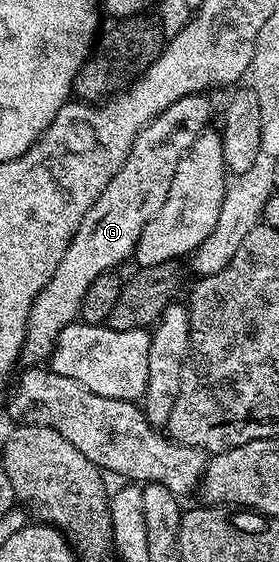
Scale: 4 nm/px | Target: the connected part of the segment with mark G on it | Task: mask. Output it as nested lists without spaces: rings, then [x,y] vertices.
[[[204,93],[188,94],[183,100],[175,100],[171,108],[151,120],[139,132],[123,168],[111,176],[111,184],[103,188],[99,200],[83,216],[75,236],[64,250],[63,259],[56,266],[51,280],[40,290],[29,313],[28,328],[22,361],[45,361],[52,355],[53,346],[63,327],[76,321],[81,312],[83,296],[91,281],[106,274],[136,253],[139,236],[143,228],[163,208],[171,180],[179,168],[186,152],[193,148],[198,136],[210,125],[213,110]]]

